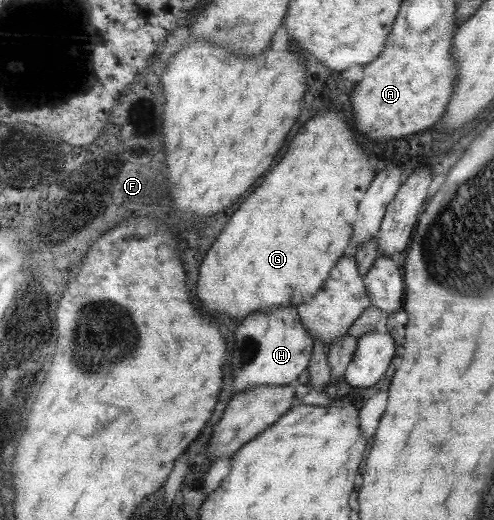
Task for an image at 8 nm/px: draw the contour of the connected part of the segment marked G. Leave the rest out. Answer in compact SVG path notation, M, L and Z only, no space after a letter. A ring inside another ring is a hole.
M330 108L304 122L292 138L282 162L232 216L216 246L210 250L198 286L202 306L212 314L230 314L242 322L256 310L272 306L296 307L307 301L312 293L322 288L334 262L344 254L350 242L356 206L374 178L368 164L370 160L364 154L364 148L356 142L356 134L342 112Z

